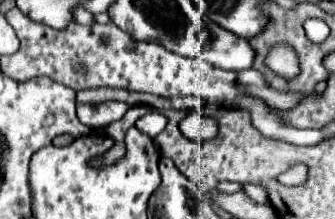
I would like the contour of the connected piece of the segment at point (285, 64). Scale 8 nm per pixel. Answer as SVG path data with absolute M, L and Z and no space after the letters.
M278 44L270 50L268 58L266 58L266 64L278 72L280 76L286 76L286 78L292 78L298 74L298 60L296 60L296 54L294 50L288 46L288 44Z

